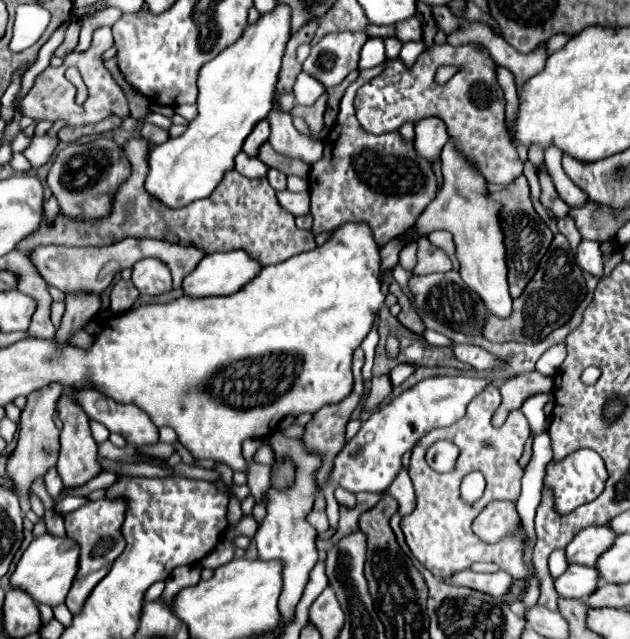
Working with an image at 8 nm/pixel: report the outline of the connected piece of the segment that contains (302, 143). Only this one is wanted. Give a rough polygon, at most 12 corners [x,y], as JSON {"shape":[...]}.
{"shape":[[274,97],[268,143],[284,155],[318,161],[322,143],[300,135]]}

